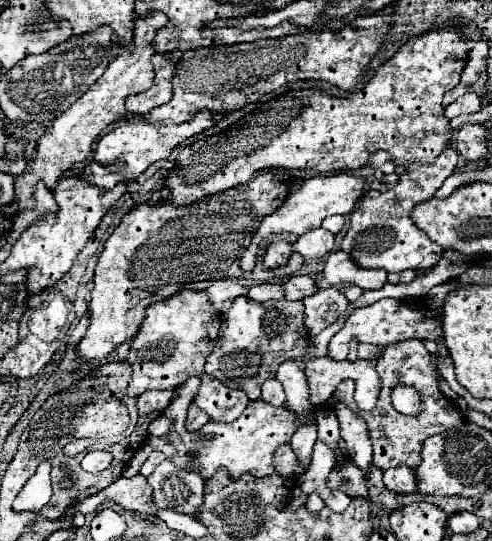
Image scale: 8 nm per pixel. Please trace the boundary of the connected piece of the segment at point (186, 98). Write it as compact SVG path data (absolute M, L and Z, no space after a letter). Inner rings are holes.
M377 16L377 24L367 24L367 26L357 26L347 24L341 30L313 30L313 32L303 32L295 36L281 36L281 38L263 38L255 42L243 42L243 44L225 44L219 48L193 48L183 52L181 60L175 64L175 76L173 76L173 98L147 112L147 116L137 116L137 120L157 124L165 120L187 120L195 116L197 112L231 112L237 110L243 104L255 102L267 92L273 92L281 84L295 82L295 80L329 80L331 84L339 86L341 90L351 90L359 82L361 68L369 64L373 54L377 52L379 44L383 42L387 34L389 18L387 16Z

